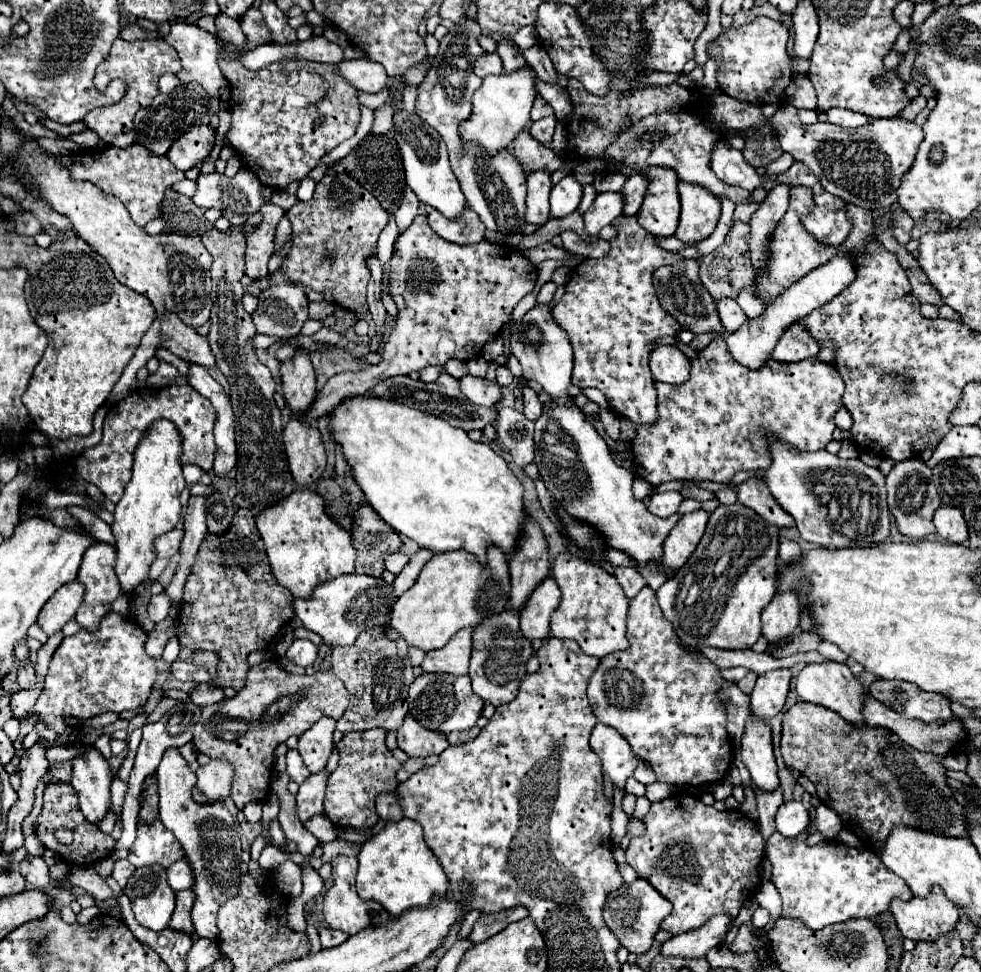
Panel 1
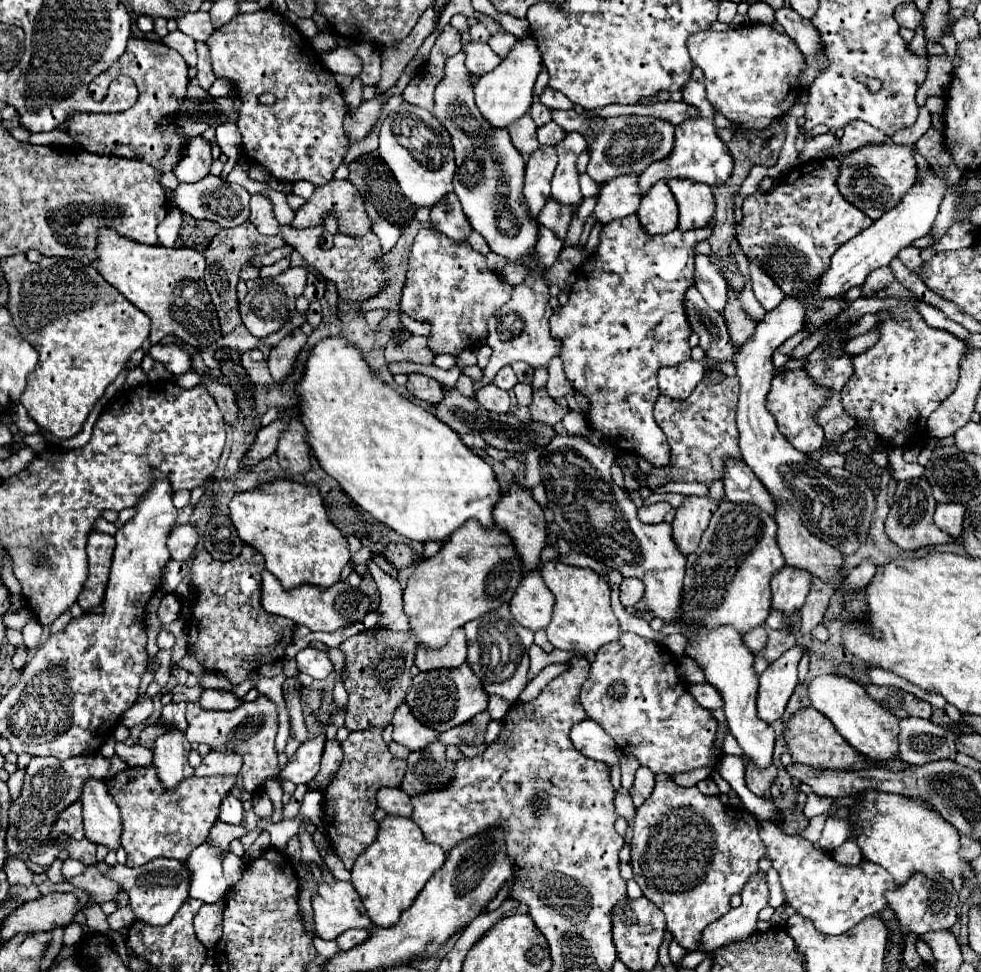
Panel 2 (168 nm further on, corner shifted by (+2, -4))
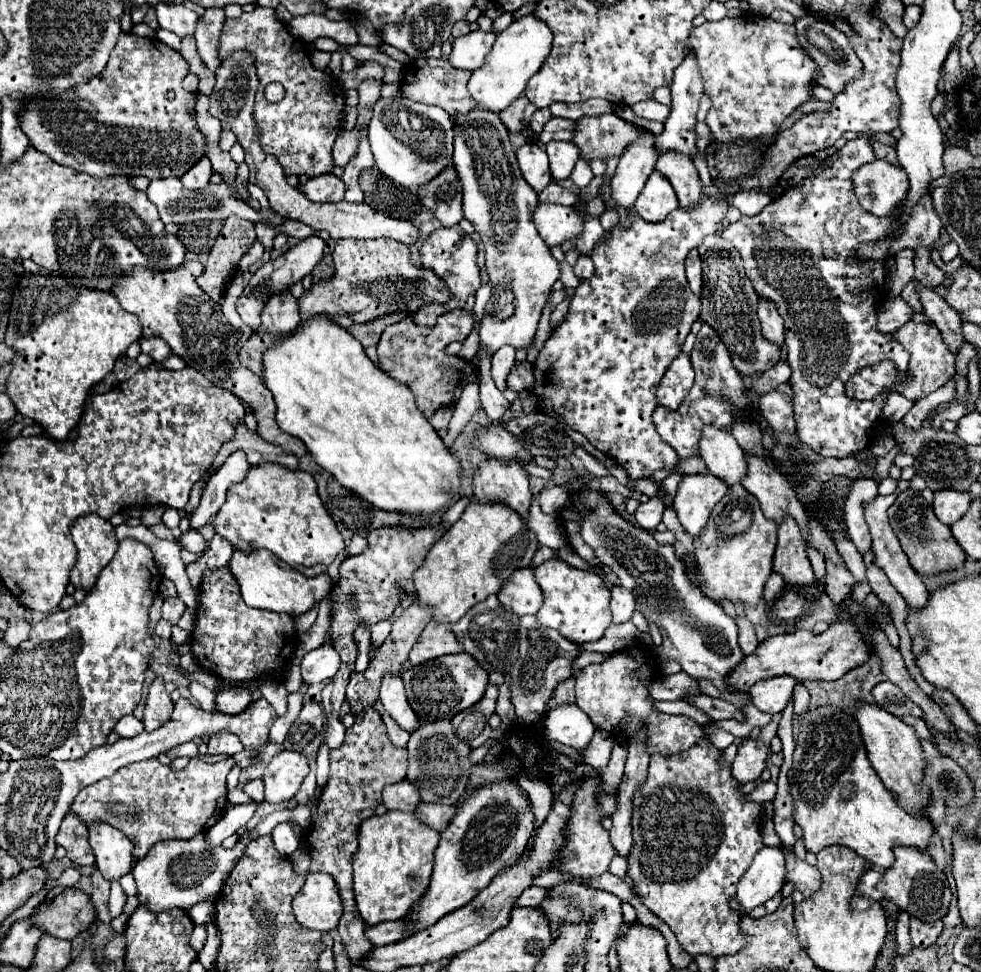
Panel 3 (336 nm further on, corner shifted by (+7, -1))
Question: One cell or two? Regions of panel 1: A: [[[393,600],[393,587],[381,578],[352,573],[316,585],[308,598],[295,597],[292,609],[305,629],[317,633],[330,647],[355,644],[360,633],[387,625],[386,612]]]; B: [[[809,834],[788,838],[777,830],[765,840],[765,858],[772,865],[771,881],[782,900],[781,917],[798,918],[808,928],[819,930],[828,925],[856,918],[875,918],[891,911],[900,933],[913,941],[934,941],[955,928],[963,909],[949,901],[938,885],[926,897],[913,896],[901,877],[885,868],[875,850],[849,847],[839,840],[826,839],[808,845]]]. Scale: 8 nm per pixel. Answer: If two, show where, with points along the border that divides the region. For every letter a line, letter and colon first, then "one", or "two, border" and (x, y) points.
A: one
B: two, border (913, 896), (907, 900), (895, 897), (889, 903), (889, 909)

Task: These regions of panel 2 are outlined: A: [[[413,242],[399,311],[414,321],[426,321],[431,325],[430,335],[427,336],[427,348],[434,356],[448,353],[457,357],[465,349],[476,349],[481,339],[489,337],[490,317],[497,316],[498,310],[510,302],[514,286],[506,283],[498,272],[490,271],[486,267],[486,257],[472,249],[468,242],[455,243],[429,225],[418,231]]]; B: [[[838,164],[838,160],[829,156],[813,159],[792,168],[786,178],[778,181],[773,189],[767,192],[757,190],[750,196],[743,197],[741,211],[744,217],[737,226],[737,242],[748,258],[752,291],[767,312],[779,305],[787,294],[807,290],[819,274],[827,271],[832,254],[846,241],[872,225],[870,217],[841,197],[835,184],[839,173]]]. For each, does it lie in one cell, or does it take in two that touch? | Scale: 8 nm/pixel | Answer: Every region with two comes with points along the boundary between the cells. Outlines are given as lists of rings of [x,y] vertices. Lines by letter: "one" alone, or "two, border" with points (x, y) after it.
A: one
B: two, border (748, 258), (754, 257), (762, 263), (765, 272), (780, 287), (784, 295)

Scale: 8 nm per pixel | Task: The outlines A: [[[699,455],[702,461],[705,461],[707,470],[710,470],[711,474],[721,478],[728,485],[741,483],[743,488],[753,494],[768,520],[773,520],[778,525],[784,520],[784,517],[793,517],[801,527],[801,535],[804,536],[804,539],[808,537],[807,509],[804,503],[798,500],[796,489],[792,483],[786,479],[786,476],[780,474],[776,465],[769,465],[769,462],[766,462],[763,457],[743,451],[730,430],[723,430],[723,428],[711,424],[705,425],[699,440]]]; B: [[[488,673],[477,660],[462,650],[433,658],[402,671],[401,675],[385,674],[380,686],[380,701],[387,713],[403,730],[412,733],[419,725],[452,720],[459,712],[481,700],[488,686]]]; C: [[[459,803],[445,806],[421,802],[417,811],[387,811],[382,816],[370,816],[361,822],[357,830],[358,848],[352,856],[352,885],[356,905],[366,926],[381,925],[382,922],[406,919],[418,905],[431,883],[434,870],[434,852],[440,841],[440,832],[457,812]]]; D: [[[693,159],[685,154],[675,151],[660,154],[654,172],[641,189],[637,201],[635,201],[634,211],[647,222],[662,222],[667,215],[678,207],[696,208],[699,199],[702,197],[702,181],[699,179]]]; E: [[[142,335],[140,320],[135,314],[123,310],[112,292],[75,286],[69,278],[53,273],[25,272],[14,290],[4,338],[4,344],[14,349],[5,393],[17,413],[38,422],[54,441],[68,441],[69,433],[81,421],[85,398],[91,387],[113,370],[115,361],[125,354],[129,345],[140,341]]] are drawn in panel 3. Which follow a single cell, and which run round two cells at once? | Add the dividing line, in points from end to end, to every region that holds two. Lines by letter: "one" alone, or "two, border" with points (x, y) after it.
A: two, border (745, 452), (743, 455), (746, 462), (746, 471), (740, 482)
B: two, border (400, 675), (408, 704), (420, 724)
C: two, border (413, 813), (426, 823), (439, 832)
D: two, border (654, 170), (658, 170), (672, 186), (679, 206)
E: one

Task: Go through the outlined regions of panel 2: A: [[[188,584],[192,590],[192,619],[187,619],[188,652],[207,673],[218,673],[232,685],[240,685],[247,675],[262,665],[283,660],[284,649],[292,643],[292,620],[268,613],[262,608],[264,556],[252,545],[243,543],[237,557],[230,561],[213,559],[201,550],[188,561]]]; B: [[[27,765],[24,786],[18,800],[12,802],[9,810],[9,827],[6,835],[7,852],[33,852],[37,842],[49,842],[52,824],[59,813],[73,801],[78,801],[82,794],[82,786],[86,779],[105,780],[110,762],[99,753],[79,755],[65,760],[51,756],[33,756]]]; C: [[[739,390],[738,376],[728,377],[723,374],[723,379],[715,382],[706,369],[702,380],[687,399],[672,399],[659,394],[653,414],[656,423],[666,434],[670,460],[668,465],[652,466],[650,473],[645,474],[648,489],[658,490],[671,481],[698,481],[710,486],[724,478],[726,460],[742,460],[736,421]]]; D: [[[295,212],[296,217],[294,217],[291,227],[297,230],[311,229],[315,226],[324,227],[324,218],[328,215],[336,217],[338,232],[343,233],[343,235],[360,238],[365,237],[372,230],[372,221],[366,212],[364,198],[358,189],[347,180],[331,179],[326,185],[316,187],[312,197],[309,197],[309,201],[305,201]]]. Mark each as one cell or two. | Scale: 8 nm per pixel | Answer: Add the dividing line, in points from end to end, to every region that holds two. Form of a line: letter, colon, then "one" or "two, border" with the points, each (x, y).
A: one
B: one
C: one
D: one

